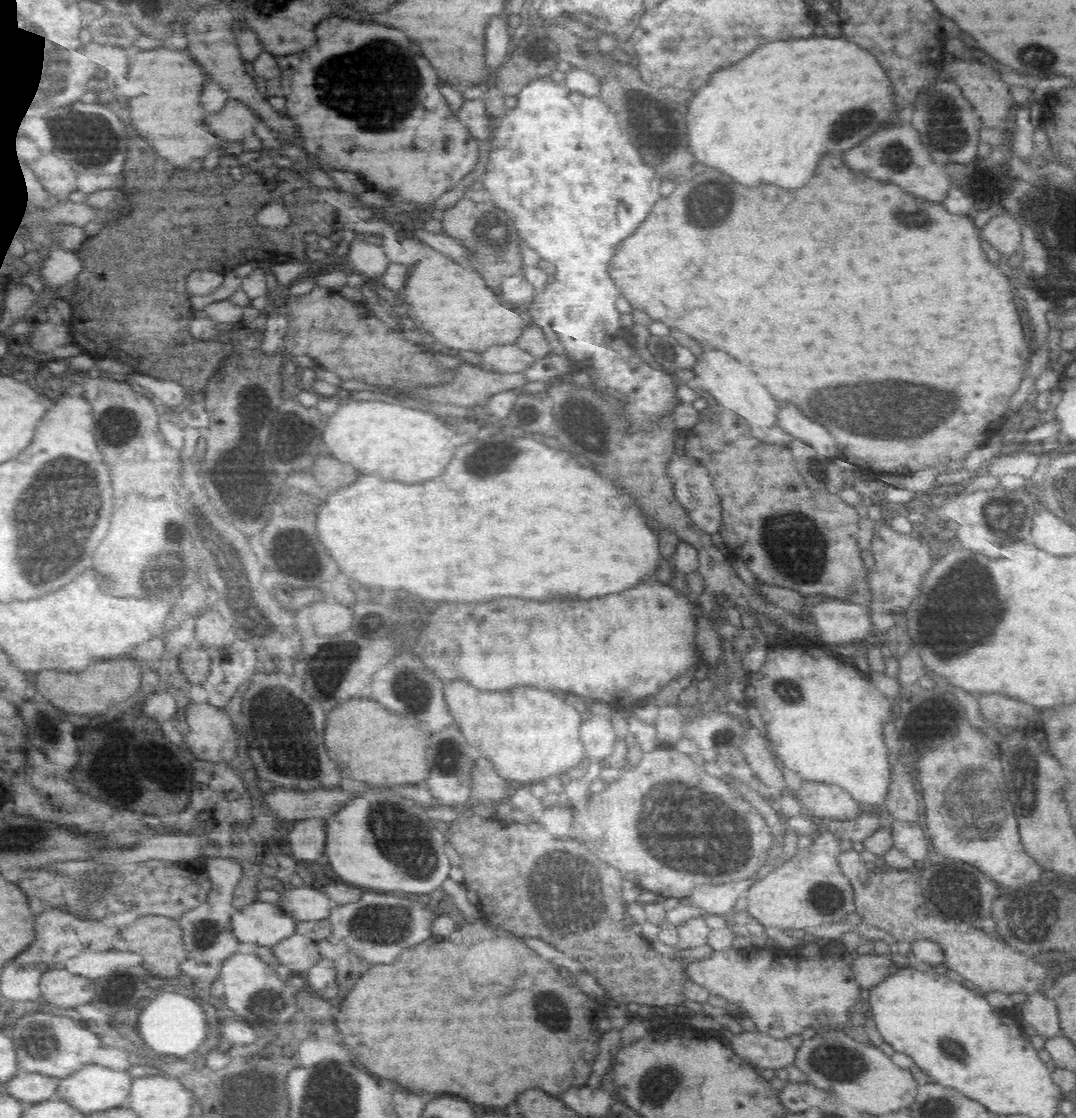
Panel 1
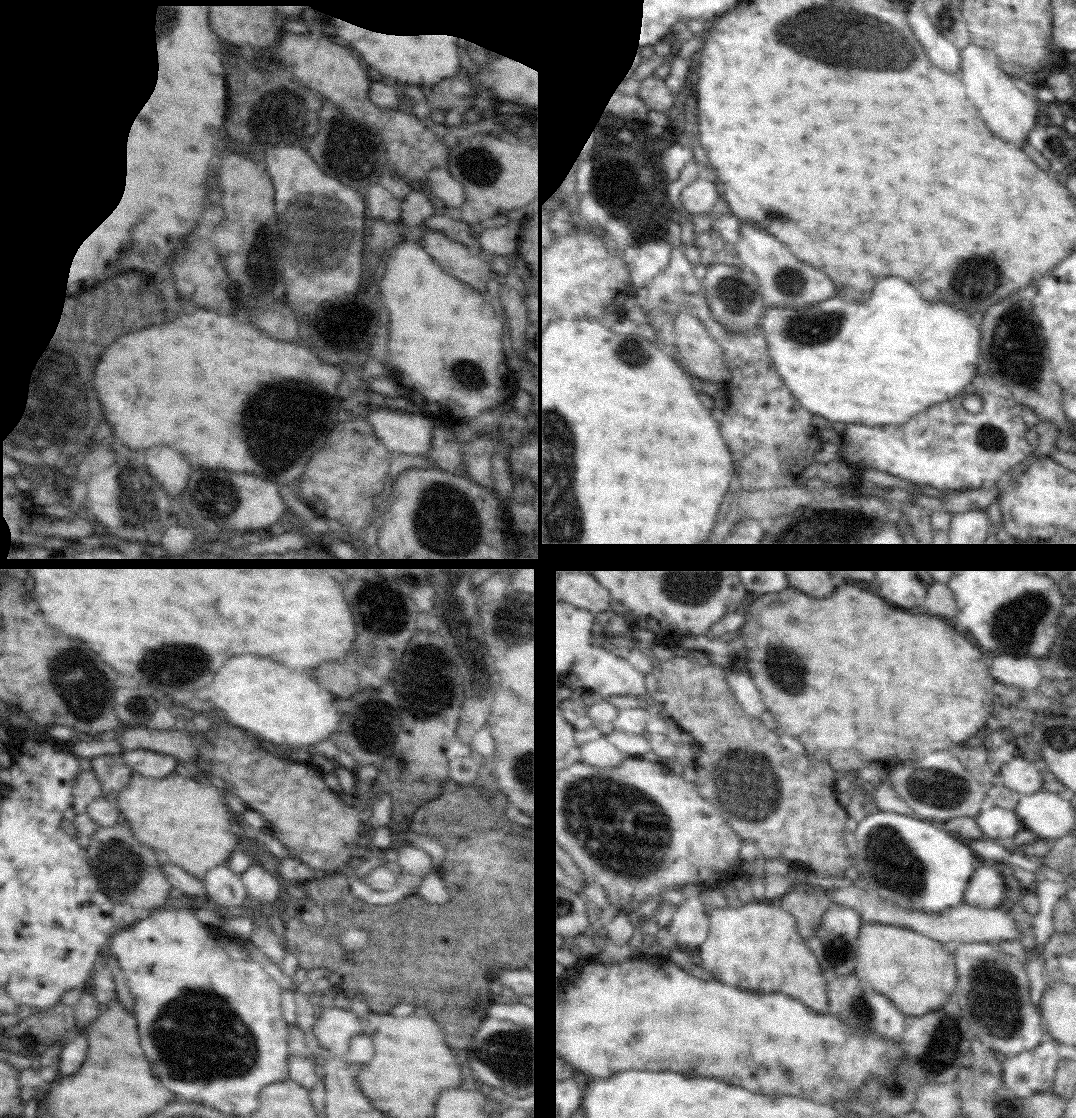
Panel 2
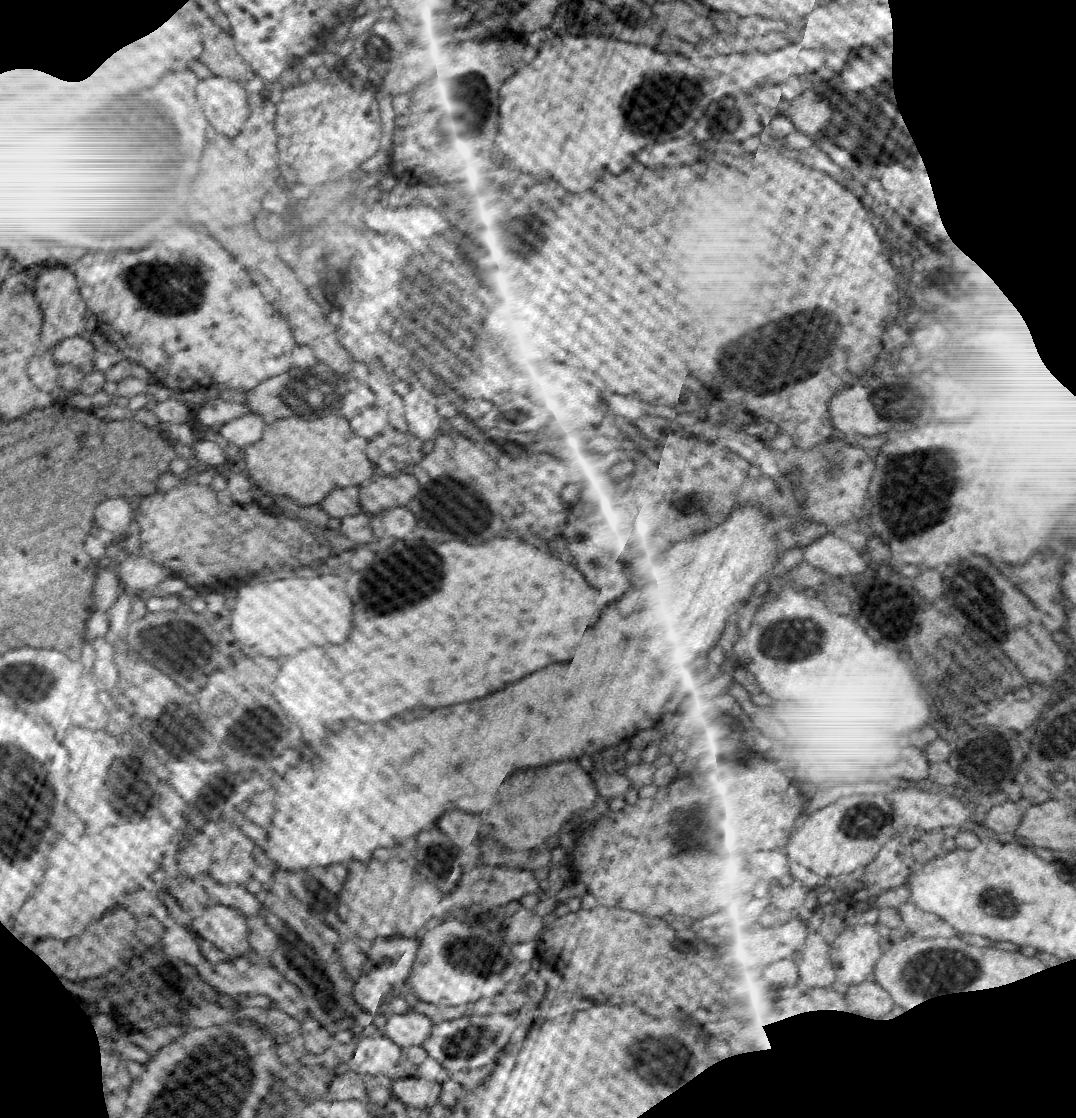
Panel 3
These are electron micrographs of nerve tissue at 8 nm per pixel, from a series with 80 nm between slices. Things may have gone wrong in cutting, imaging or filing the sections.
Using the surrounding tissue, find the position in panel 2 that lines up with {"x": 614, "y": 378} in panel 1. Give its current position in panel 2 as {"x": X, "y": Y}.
{"x": 45, "y": 720}

